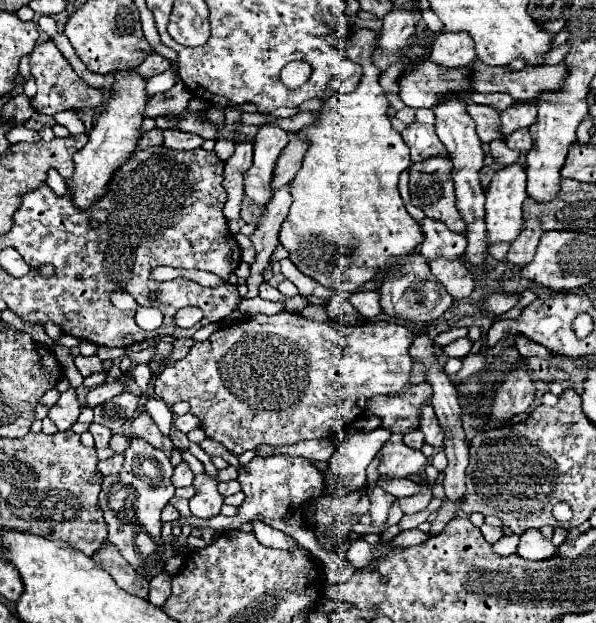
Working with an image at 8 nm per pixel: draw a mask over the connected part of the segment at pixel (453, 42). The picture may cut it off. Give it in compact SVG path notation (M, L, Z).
M441 32L433 44L431 60L445 68L461 68L475 60L473 38L465 32Z

